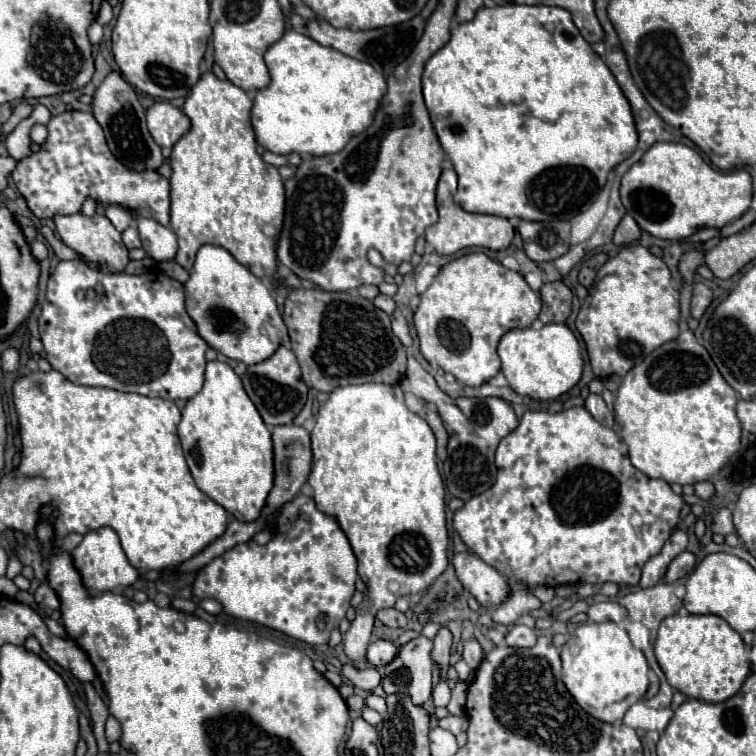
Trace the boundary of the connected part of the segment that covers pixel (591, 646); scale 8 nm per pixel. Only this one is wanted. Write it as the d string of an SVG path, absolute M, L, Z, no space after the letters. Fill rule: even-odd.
M613 621L581 623L561 649L563 683L583 711L599 721L621 721L625 711L643 699L649 687L649 665L643 651L635 649L627 631Z

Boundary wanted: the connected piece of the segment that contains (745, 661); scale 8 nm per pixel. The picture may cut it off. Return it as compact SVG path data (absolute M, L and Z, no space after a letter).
M671 615L661 621L655 639L655 657L669 685L707 703L721 703L741 689L751 669L747 653L741 635L717 615Z

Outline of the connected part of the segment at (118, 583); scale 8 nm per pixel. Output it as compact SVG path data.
M101 527L101 529L89 531L83 537L81 545L77 549L73 549L71 555L73 555L75 567L79 569L79 573L83 577L83 585L89 591L99 591L99 593L113 591L117 587L129 587L139 579L139 571L127 561L125 551L119 543L119 535L111 527Z

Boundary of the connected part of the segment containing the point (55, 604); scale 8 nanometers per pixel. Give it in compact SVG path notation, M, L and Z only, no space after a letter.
M47 583L39 585L37 591L33 593L33 597L35 597L35 603L39 603L39 605L43 605L43 607L59 609L59 597L57 597L57 593L55 593Z

